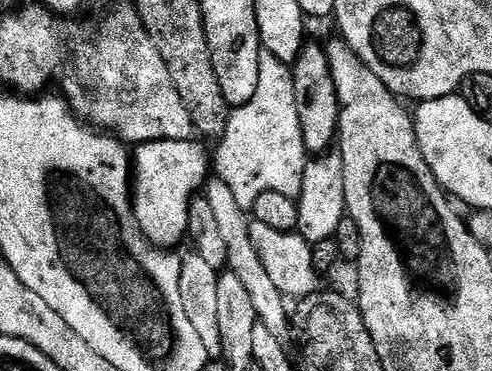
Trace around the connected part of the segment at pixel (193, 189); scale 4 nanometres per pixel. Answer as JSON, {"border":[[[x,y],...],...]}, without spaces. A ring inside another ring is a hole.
{"border":[[[196,138],[184,139],[183,141],[160,139],[140,144],[136,148],[137,155],[135,151],[132,156],[131,167],[135,172],[135,178],[131,183],[133,211],[142,233],[154,245],[173,249],[176,248],[175,245],[181,238],[186,238],[189,235],[189,209],[193,205],[195,196],[204,188],[211,175],[210,152],[205,152],[204,145],[197,142]]]}

